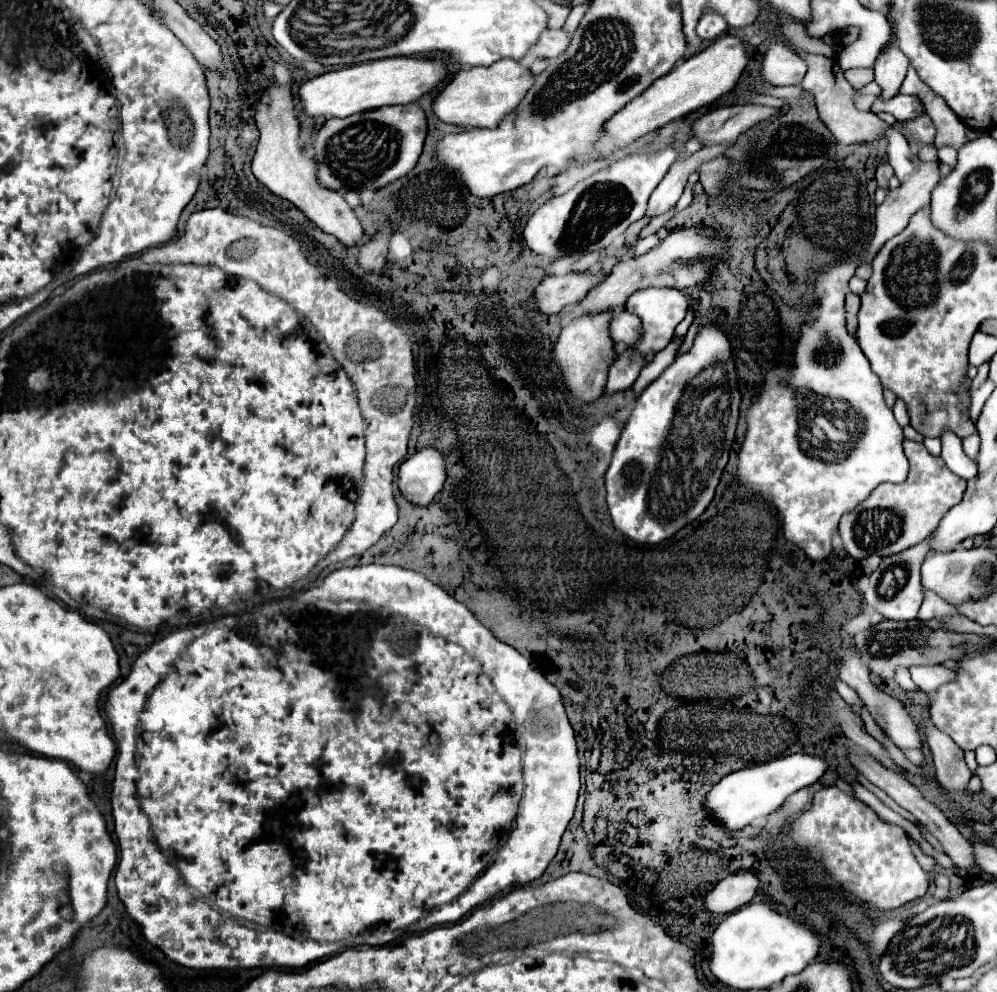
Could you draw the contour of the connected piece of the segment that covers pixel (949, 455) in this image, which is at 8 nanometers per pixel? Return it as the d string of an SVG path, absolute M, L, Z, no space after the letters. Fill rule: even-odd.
M952 432L942 436L942 460L950 470L954 470L960 478L970 480L976 476L976 462L972 462L964 450L962 450L962 440L954 436Z

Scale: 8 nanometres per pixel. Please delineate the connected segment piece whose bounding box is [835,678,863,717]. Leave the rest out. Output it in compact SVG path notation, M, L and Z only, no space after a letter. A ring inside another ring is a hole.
M839 678L835 681L835 689L842 696L843 700L850 706L851 710L860 717L860 711L862 708L861 700L854 690L844 682L841 682Z

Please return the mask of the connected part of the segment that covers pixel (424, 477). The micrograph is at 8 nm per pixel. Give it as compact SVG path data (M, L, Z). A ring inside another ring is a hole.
M434 448L418 450L398 468L398 490L416 506L428 506L446 480L444 456Z

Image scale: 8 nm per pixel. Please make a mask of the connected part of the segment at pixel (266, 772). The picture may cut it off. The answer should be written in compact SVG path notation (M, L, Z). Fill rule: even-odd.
M350 556L350 558L346 558L346 560L340 560L340 563L341 563L341 567L340 567L340 570L334 570L334 572L330 572L330 574L328 574L328 576L323 576L323 577L322 577L322 576L319 576L319 577L318 577L318 578L317 578L317 579L316 579L316 582L312 582L312 570L310 570L310 572L308 572L308 574L306 574L306 580L311 580L311 582L309 582L309 583L305 583L305 582L304 582L304 581L303 581L303 580L304 580L304 579L302 579L302 580L300 580L300 582L296 582L296 586L294 586L294 592L292 592L292 594L290 594L290 596L286 596L286 598L282 598L282 599L276 599L276 600L268 600L268 602L267 602L267 603L265 603L265 602L262 602L262 604L263 604L263 603L264 603L264 604L263 604L263 605L261 605L261 606L260 606L260 607L259 607L259 608L258 608L258 605L256 605L256 604L255 604L255 607L253 607L253 608L252 608L252 609L251 609L251 610L249 610L249 611L248 611L248 610L245 610L245 611L244 611L244 612L241 612L241 613L239 613L239 612L238 612L238 614L230 614L230 615L226 615L226 616L222 616L222 617L219 617L219 618L217 618L217 619L214 619L214 620L211 620L211 621L208 621L208 622L203 622L203 623L199 623L199 624L196 624L196 626L184 626L184 628L174 628L174 630L170 630L170 632L168 632L168 634L166 634L166 636L162 636L162 640L160 640L160 642L154 642L154 644L152 644L152 646L150 646L150 648L146 648L146 650L144 650L144 652L142 652L142 654L140 654L140 656L138 656L138 658L136 658L136 660L134 660L134 664L132 664L132 670L130 670L130 674L128 674L128 678L124 678L124 680L122 680L122 682L120 682L120 684L118 684L118 686L114 686L114 688L112 688L112 690L110 690L110 692L108 692L108 696L106 696L106 702L104 702L104 710L106 710L106 716L108 716L108 722L110 722L110 726L112 726L112 732L114 732L114 738L116 738L116 744L118 744L118 758L116 758L116 772L114 772L114 782L112 782L112 794L110 794L110 800L112 800L112 816L114 816L114 822L116 822L116 836L118 836L118 844L120 844L120 862L118 862L118 868L116 868L116 886L118 886L118 896L120 896L120 900L122 900L122 902L124 902L124 908L126 908L126 912L128 912L128 916L130 916L130 918L132 918L132 920L134 920L134 922L136 922L136 924L138 924L138 926L140 926L140 932L142 932L142 936L144 936L144 938L146 938L146 940L148 940L148 942L150 942L150 944L152 944L152 946L156 946L156 948L160 948L160 950L162 950L162 952L164 952L164 954L166 954L166 958L170 958L170 960L174 960L174 962L176 962L176 964L180 964L180 966L184 966L184 967L188 967L188 968L194 968L194 969L198 969L198 970L238 970L238 968L244 968L244 970L250 970L250 968L288 968L288 970L296 970L296 968L304 968L304 966L306 966L306 964L310 964L310 962L314 962L314 960L318 960L318 958L324 958L324 956L328 956L328 954L336 954L336 952L340 952L340 950L344 950L344 948L346 948L346 946L348 946L348 948L352 948L352 946L358 946L358 938L354 938L354 940L348 940L348 942L346 942L346 940L344 940L344 938L352 938L352 936L356 936L356 934L358 934L358 932L362 932L362 930L366 930L366 928L370 928L370 926L385 926L385 930L404 930L404 928L408 928L408 926L412 926L412 924L416 924L416 923L417 923L417 922L419 922L419 921L420 921L420 920L421 920L421 919L423 919L423 918L424 918L424 917L425 917L425 915L426 915L426 913L427 913L427 912L428 912L428 910L432 910L432 909L435 909L435 908L438 908L438 907L441 907L441 906L442 906L442 908L438 908L438 912L436 912L436 910L434 910L434 912L432 912L432 914L430 914L430 916L432 916L432 924L430 924L430 926L432 926L432 927L430 927L430 928L428 928L428 929L431 929L431 928L433 928L433 927L435 927L435 926L436 926L436 924L454 924L454 922L458 922L458 920L462 920L462 918L464 918L464 916L466 916L466 914L468 914L468 912L472 912L472 910L474 910L474 908L478 908L478 906L482 906L482 904L486 904L486 902L488 902L488 900L492 900L492 898L494 898L494 896L498 896L498 894L500 894L500 892L504 892L504 890L506 890L506 888L508 888L508 890L510 890L510 888L516 888L516 886L526 886L526 884L528 884L528 882L532 882L532 880L536 880L536 878L540 878L540 876L542 876L542 874L544 874L544 870L546 870L546 868L548 868L548 864L550 864L550 860L552 860L552 858L554 858L554 856L556 856L556 850L558 850L558 844L560 844L560 838L562 838L562 834L564 834L564 830L566 830L566 826L568 826L568 822L570 822L570 818L572 818L572 814L574 814L574 808L576 808L576 800L578 800L578 790L580 790L580 774L578 774L578 768L580 768L580 760L578 760L578 756L576 756L576 740L574 740L574 730L572 730L572 726L570 726L570 722L568 722L568 716L566 716L566 712L564 712L564 706L562 706L562 698L560 698L560 692L558 692L558 688L556 688L556 686L552 686L552 684L550 684L550 682L548 682L548 680L546 680L546 678L544 678L544 676L542 676L542 674L540 674L540 672L538 672L538 670L534 670L534 668L532 668L532 666L530 666L530 662L528 662L528 660L526 660L526 658L524 658L524 656L522 656L522 654L520 654L520 652L516 652L516 650L514 650L514 648L510 648L510 646L508 646L508 644L502 644L502 642L500 642L500 640L496 640L496 638L494 638L494 636L492 636L492 632L490 632L490 630L488 630L488 628L484 628L484 626L482 626L482 624L480 624L480 622L478 622L478 620L476 620L476 616L474 616L474 614L472 614L472 612L470 612L470 610L468 610L468 608L466 608L466 606L464 606L464 604L462 604L462 602L458 602L458 600L454 600L454 598L452 598L452 596L448 596L448 594L446 594L446 592L444 592L444 590L442 590L442 588L440 588L440 586L436 586L436 584L434 584L434 582L430 582L430 580L426 580L426 578L424 578L424 576L422 576L422 574L418 574L418 572L414 572L414 570L404 570L404 568L398 568L398 566L394 566L394 564L380 564L380 565L387 565L387 566L376 566L376 564L358 564L358 558L360 558L360 556ZM253 611L256 611L256 618L252 618L252 616L251 616L251 614L252 614L252 612L253 612ZM346 652L348 652L348 654L360 654L360 658L362 658L362 662L356 662L356 668L354 668L354 674L348 674L348 672L344 672L344 668L346 668L346 666L344 666L344 664L342 664L342 662L344 662L344 658L346 658L346 656L344 656L344 654L346 654ZM158 846L160 846L160 848L162 848L162 850L166 850L166 852L168 852L168 858L170 858L170 860L172 860L172 864L174 864L174 866L176 866L176 868L178 868L178 870L180 870L180 872L178 872L178 870L176 870L176 868L174 868L174 866L172 866L172 864L170 864L170 860L168 860L168 858L166 858L166 856L164 856L164 854L162 854L162 850L160 850L160 848L158 848ZM180 874L182 874L182 876L184 876L184 880L186 880L186 884L188 884L188 886L192 886L192 888L194 888L194 890L198 890L198 892L200 892L200 894L202 894L202 896L204 896L204 898L208 898L208 900L212 900L212 902L214 902L214 904L216 904L216 906L218 906L218 908L219 908L219 909L220 909L220 910L221 910L221 911L226 911L226 912L228 912L228 913L230 913L230 914L231 914L231 915L232 915L232 916L234 916L234 917L236 917L236 918L239 918L239 919L243 919L243 920L245 920L245 921L246 921L246 922L247 922L247 924L248 924L248 925L249 925L249 926L250 926L250 927L252 927L252 928L254 928L254 929L255 929L255 930L252 930L252 928L246 928L246 926L240 926L240 924L232 924L232 920L230 920L230 918L224 918L224 916L220 916L220 914L218 914L218 912L216 912L216 910L212 910L212 908L210 908L210 906L208 906L208 904L206 904L206 902L202 902L202 900L196 900L196 898L192 898L192 896L190 896L190 892L188 892L188 888L186 888L186 884L184 884L184 880L182 880L182 876L180 876Z

